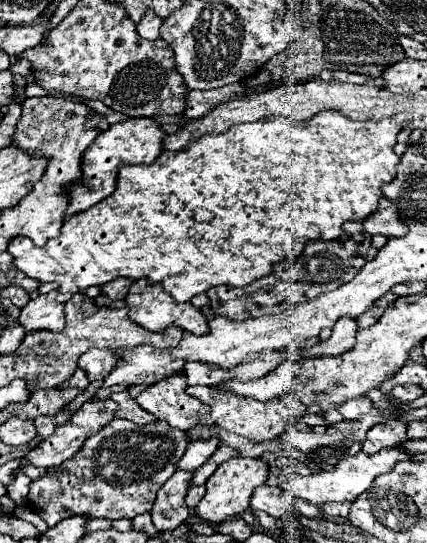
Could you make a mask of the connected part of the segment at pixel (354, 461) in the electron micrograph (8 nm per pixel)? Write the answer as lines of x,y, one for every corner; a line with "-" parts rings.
381,449
375,455
357,453
353,457
341,459
331,471
321,471
321,473
307,475
307,477
291,475
289,481
285,485
281,485
281,489
289,491
289,493
295,493
297,497
305,499
311,505
323,505
323,503
329,503
329,501
337,501
337,503
341,503
341,501
355,501
365,489
369,489
369,485
373,483
373,479
377,475
391,471
395,463
407,461
407,459
411,459
411,455
403,453
403,449

